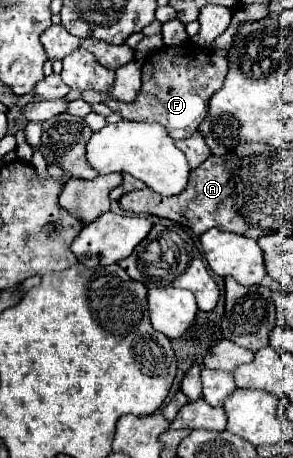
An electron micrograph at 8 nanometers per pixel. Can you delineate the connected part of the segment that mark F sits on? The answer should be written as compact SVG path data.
M165 46L165 48L153 52L145 58L145 62L143 62L143 86L141 86L141 92L139 92L135 102L125 104L125 102L117 102L117 100L105 100L105 104L109 104L113 108L113 112L121 112L125 120L159 122L167 128L167 132L175 140L183 140L183 138L193 136L197 132L199 124L205 120L205 116L209 112L209 100L223 86L225 74L227 74L227 60L221 56L215 56L207 48L203 48L203 50L195 50L195 48L175 50L173 46Z

